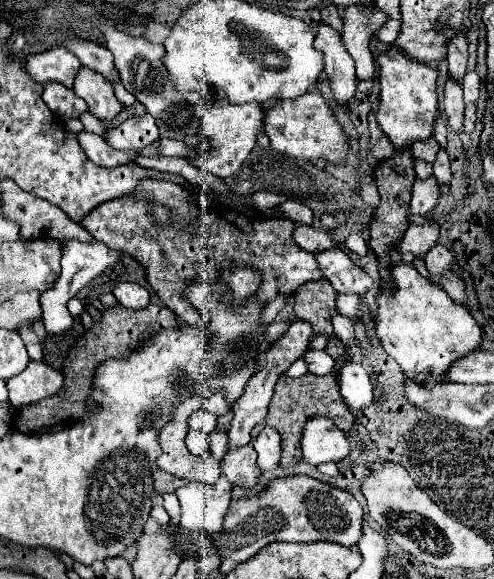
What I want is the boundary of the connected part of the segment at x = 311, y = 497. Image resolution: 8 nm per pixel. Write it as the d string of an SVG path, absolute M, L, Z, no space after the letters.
M307 475L279 477L271 479L267 489L263 489L259 495L231 501L221 533L213 535L213 547L217 549L219 557L235 563L251 559L259 549L273 541L333 541L353 547L361 539L361 521L363 509L351 493Z

